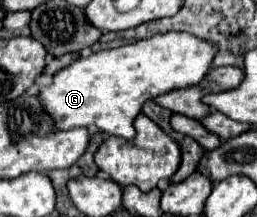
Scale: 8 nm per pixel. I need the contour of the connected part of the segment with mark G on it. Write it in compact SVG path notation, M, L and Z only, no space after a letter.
M164 33L164 35L154 35L150 39L142 39L130 45L122 45L116 49L108 51L98 51L88 57L78 57L74 63L58 71L48 87L40 87L38 99L42 101L42 109L46 107L46 113L50 113L54 121L54 129L74 129L74 127L88 127L96 125L100 131L124 139L132 139L136 135L134 131L134 119L140 115L142 105L148 99L154 99L158 95L164 95L172 89L182 89L190 85L198 85L206 71L212 67L214 59L214 45L208 41L202 41L190 33Z

